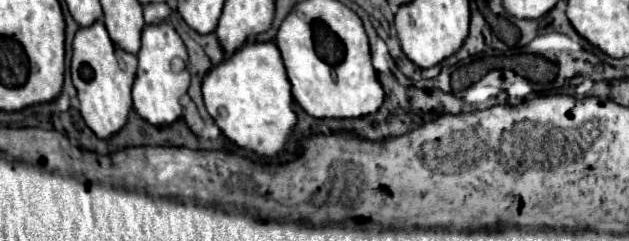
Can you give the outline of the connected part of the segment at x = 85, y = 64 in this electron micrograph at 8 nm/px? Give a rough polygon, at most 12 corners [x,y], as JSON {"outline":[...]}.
{"outline":[[104,22],[72,42],[80,112],[110,138],[132,110],[124,72]]}

